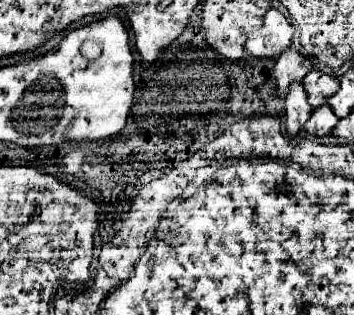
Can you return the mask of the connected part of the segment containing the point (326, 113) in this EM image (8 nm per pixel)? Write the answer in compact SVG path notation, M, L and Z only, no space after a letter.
M320 107L320 111L314 111L312 117L308 119L306 123L306 133L310 135L316 135L316 137L324 137L324 135L330 135L332 129L336 127L338 119L336 115L332 115L332 109L330 107Z

